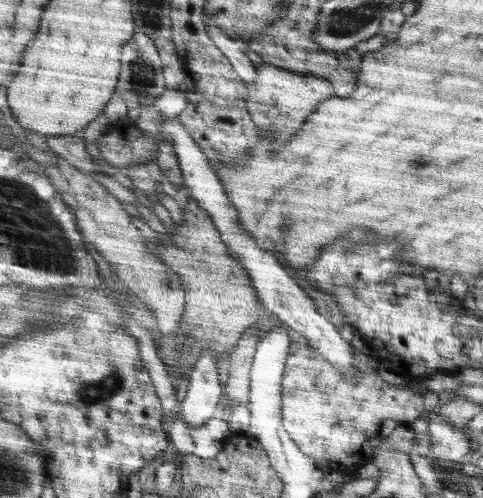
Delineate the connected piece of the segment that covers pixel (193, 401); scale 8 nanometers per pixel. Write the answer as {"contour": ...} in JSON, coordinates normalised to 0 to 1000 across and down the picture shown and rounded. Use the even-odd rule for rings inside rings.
{"contour":[[[427,703],[393,751],[393,775],[377,809],[381,843],[393,857],[427,855],[453,823],[460,803],[460,767],[451,751],[449,711]]]}

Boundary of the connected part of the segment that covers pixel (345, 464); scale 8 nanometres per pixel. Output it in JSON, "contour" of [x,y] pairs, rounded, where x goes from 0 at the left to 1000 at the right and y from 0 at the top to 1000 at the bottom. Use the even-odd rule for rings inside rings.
{"contour":[[[623,675],[619,699],[594,719],[586,761],[582,763],[584,851],[598,878],[634,914],[654,924],[658,940],[681,956],[727,956],[747,936],[772,924],[770,904],[781,900],[787,857],[795,845],[857,847],[876,831],[878,797],[847,779],[816,775],[793,763],[785,749],[737,749],[718,757],[681,729],[658,705],[638,695],[640,687]]]}

